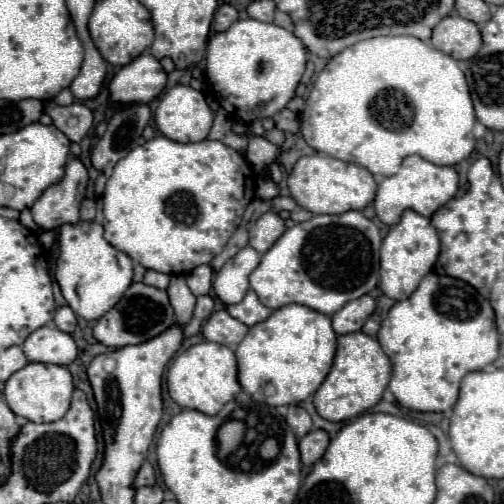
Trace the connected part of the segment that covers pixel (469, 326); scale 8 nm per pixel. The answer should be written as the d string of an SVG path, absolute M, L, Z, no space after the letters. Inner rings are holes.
M428 274L416 294L390 308L378 342L394 368L388 388L404 408L416 412L450 410L466 372L482 370L498 356L498 330L490 302L470 284L442 280L438 274Z

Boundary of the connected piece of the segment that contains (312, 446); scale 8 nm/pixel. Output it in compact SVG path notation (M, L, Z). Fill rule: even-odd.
M312 430L304 438L300 438L300 454L302 454L302 464L312 466L316 460L322 458L322 454L328 448L328 434L324 430Z

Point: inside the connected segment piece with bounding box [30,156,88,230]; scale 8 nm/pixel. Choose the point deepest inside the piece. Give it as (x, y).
(60, 204)

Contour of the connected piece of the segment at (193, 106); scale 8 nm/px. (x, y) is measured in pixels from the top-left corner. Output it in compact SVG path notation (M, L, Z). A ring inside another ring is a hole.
M178 84L164 92L154 112L154 122L170 140L198 142L208 136L214 112L200 90Z

